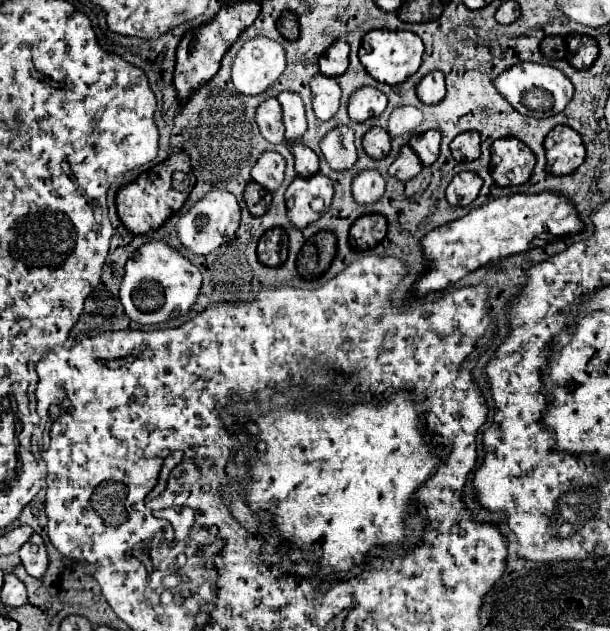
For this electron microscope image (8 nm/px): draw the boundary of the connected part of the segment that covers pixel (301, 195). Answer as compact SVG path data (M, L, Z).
M322 173L310 177L296 177L286 189L288 217L298 229L304 229L320 217L320 213L310 209L310 201L314 197L324 197L326 207L332 201L332 181Z

